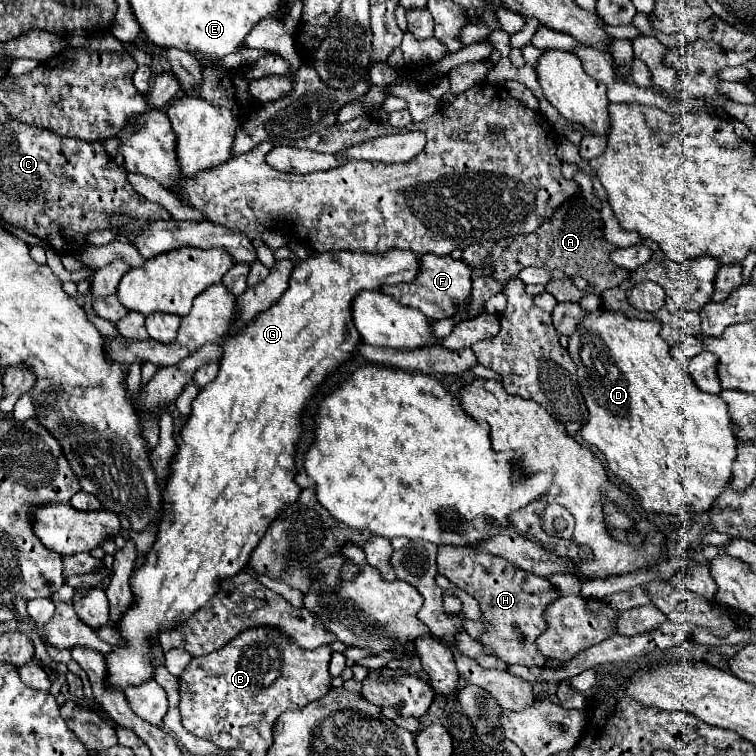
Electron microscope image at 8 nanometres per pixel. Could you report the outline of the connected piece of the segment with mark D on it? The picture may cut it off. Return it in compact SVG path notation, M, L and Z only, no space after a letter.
M593 311L585 317L585 321L581 323L581 327L577 327L577 331L569 337L569 355L577 367L577 379L579 379L579 389L585 397L587 409L589 409L589 423L581 429L581 437L589 443L595 445L607 459L607 467L609 471L621 479L623 483L627 483L635 493L637 493L637 501L641 505L643 511L651 511L651 513L669 513L669 515L679 515L683 509L693 507L693 513L705 513L713 507L715 499L723 493L723 489L729 485L729 481L733 479L733 463L737 457L737 441L733 435L733 425L731 425L731 417L727 411L727 403L719 397L719 395L711 395L711 393L703 393L685 373L685 367L673 359L669 355L669 345L659 337L661 331L661 323L657 321L633 321L627 319L625 315L615 315L613 311Z

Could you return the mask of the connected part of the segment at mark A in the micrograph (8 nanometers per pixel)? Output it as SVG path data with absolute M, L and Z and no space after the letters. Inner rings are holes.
M577 197L571 201L565 201L553 215L551 221L545 221L535 233L531 235L517 235L517 237L507 237L501 241L493 243L477 243L469 245L463 249L463 261L473 269L473 309L475 311L461 311L461 317L477 317L483 313L485 301L501 291L505 287L505 279L517 275L517 267L543 267L547 271L559 269L565 273L565 279L561 281L549 281L547 283L547 293L551 293L557 301L579 301L581 297L587 295L587 291L581 291L573 285L573 277L583 277L589 283L589 293L601 295L601 291L609 287L617 287L629 277L629 271L623 267L615 267L611 263L609 253L615 251L617 247L607 243L603 239L603 221L597 209L589 205L583 197ZM483 265L493 265L495 271L493 275L481 275Z

